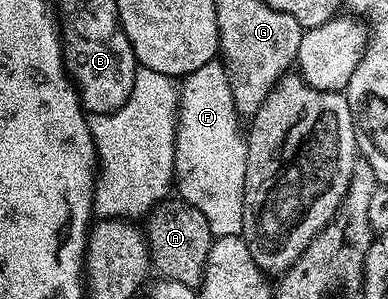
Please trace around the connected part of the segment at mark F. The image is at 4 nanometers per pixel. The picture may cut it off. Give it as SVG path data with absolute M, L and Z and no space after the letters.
M213 61L202 65L202 69L194 69L194 73L183 76L182 82L179 84L180 89L180 113L176 116L176 148L174 149L174 169L176 174L174 176L174 187L178 192L179 198L183 199L184 202L194 205L194 209L198 209L198 213L202 213L202 217L206 217L206 221L210 225L213 236L219 237L221 235L240 235L242 232L242 209L244 208L244 186L246 185L246 157L248 156L248 140L242 134L242 127L240 131L240 123L242 123L241 116L236 114L236 106L234 105L234 97L230 93L230 81L228 80L228 74L224 68L223 62Z

